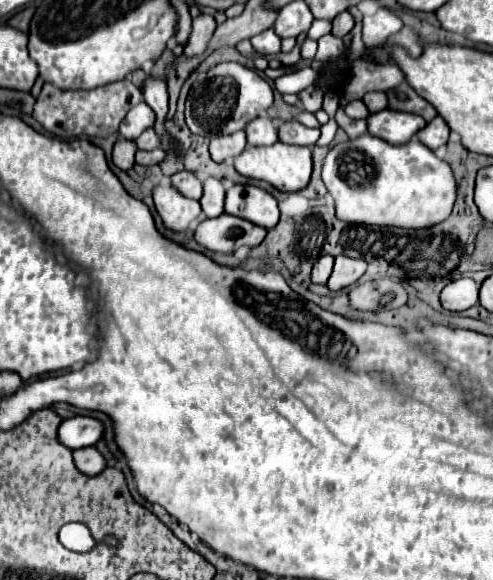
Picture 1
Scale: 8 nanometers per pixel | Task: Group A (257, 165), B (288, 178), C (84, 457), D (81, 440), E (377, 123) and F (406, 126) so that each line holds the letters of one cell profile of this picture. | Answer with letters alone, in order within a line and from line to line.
A B
C
D
E F

